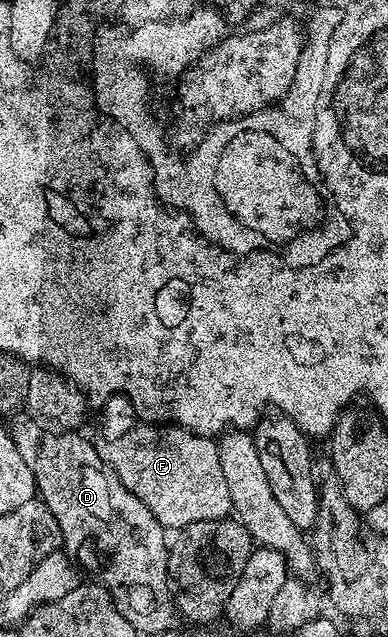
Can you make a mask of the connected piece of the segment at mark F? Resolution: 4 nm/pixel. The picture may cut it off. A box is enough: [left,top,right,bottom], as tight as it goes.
[97,423,232,531]

